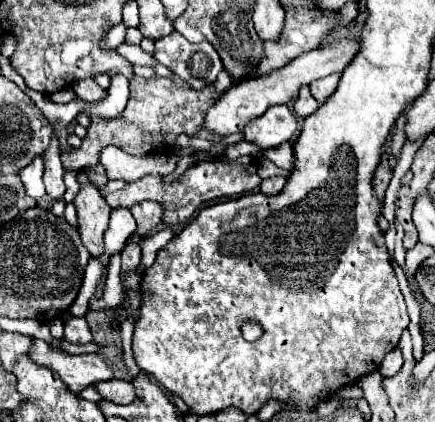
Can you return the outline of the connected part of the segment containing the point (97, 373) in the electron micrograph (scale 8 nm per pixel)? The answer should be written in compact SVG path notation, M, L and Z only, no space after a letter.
M36 340L29 350L32 359L39 365L57 372L67 386L67 390L79 394L83 388L97 380L113 378L111 368L97 354L71 356L61 350L51 348L47 342Z

